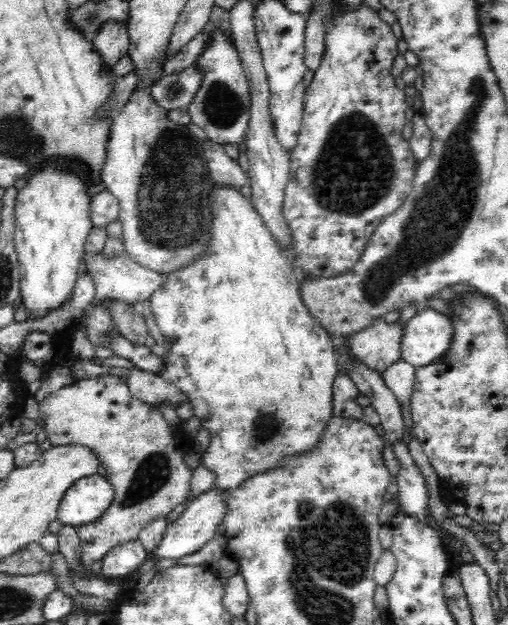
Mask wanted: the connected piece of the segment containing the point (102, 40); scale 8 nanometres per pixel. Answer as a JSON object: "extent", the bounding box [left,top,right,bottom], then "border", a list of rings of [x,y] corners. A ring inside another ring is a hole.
{"extent":[92,23,129,71],"border":[[[106,23],[92,41],[108,71],[112,71],[117,60],[129,54],[129,34],[124,23]]]}

